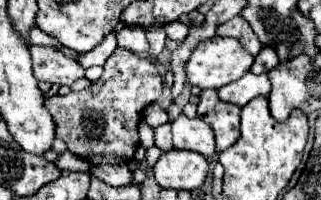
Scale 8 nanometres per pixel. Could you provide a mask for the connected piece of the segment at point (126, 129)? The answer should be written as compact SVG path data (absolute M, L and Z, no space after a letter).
M119 46L105 62L105 72L97 82L81 92L51 96L45 100L45 108L53 114L55 136L67 144L69 152L91 164L127 164L139 148L137 126L143 110L161 96L161 90L163 80L157 66Z

